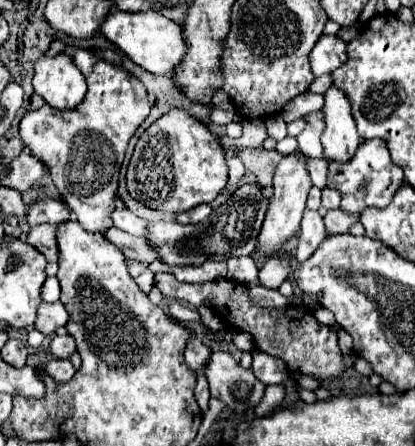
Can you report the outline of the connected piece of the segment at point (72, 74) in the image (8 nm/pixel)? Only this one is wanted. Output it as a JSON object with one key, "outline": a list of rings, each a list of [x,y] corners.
{"outline":[[[67,53],[39,57],[35,63],[33,87],[57,109],[75,109],[87,93],[87,81]]]}

